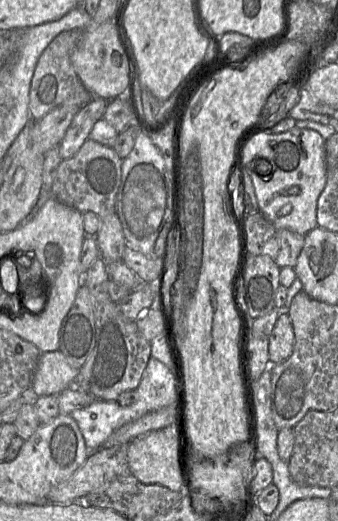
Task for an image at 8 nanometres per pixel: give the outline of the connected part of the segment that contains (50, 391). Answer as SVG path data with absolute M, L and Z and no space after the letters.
M59 350L43 352L28 390L37 397L58 395L76 381L78 373Z

